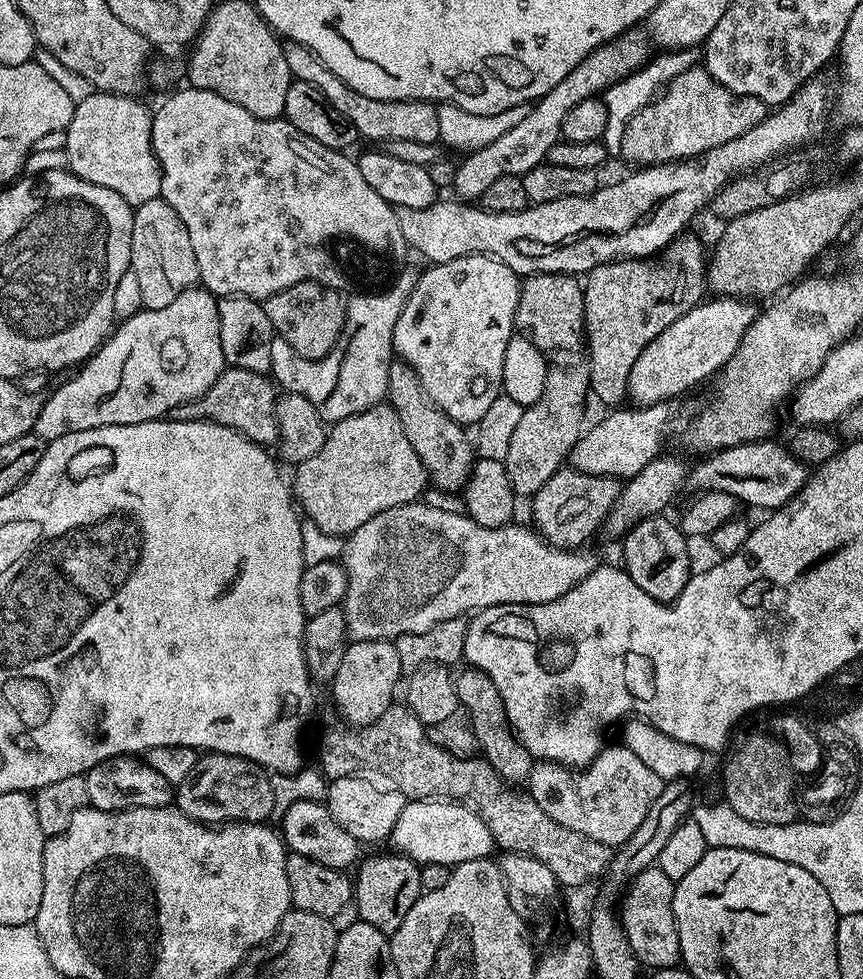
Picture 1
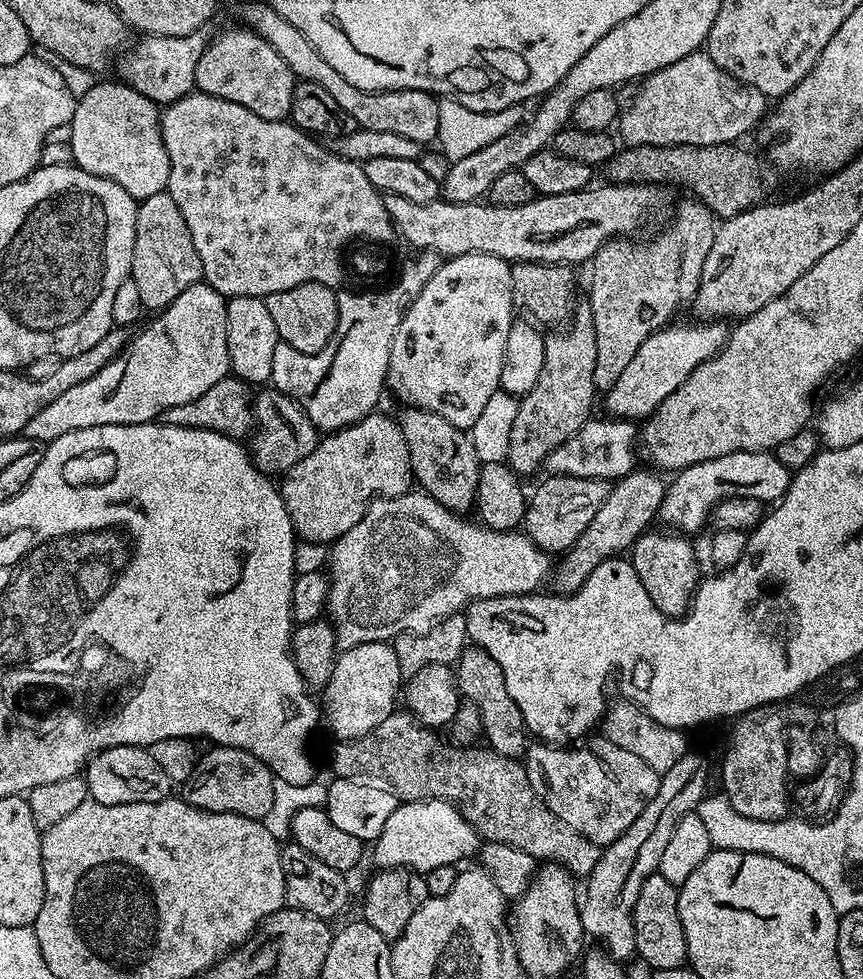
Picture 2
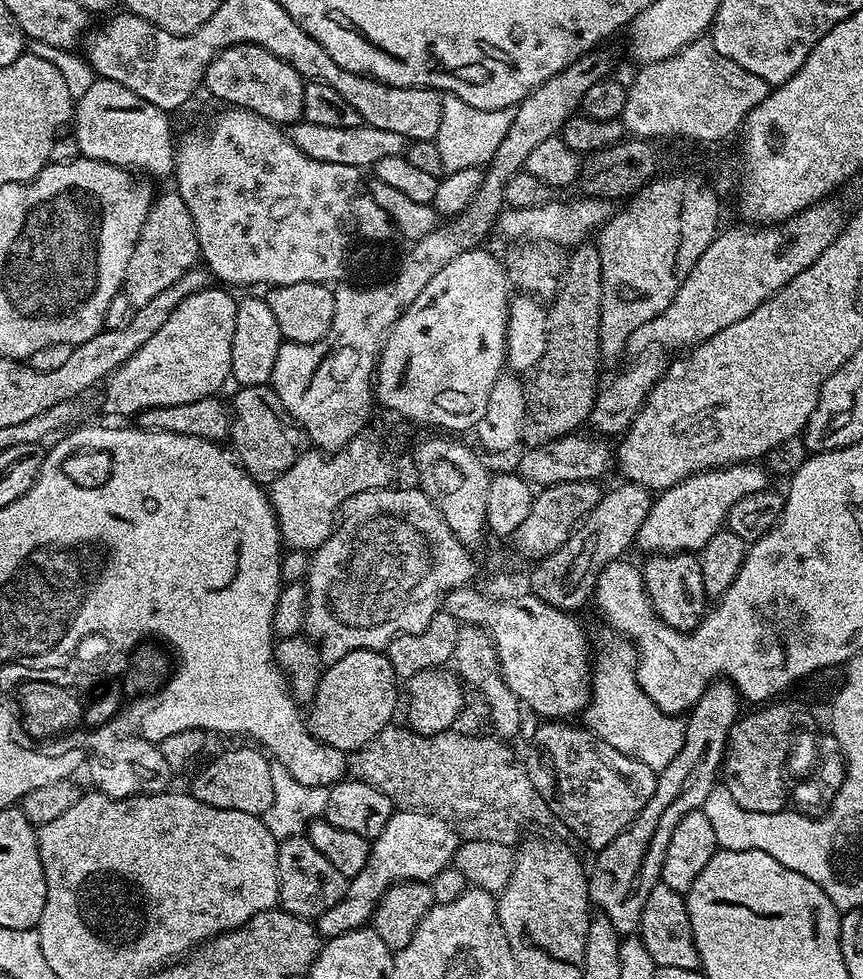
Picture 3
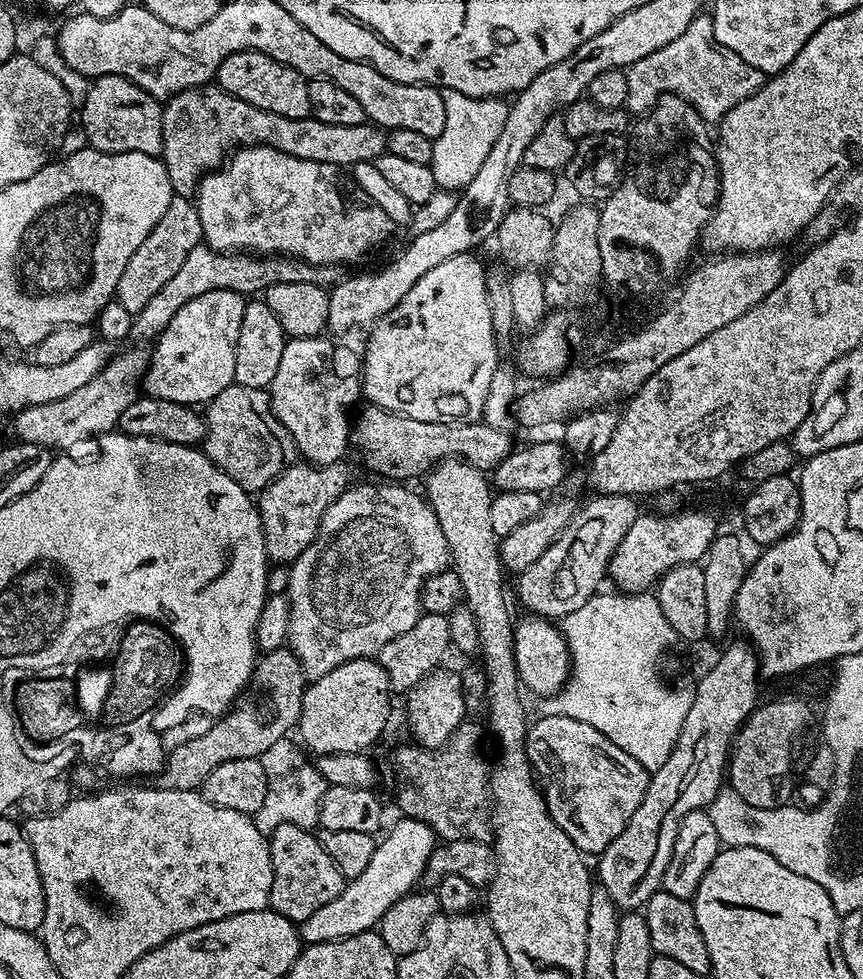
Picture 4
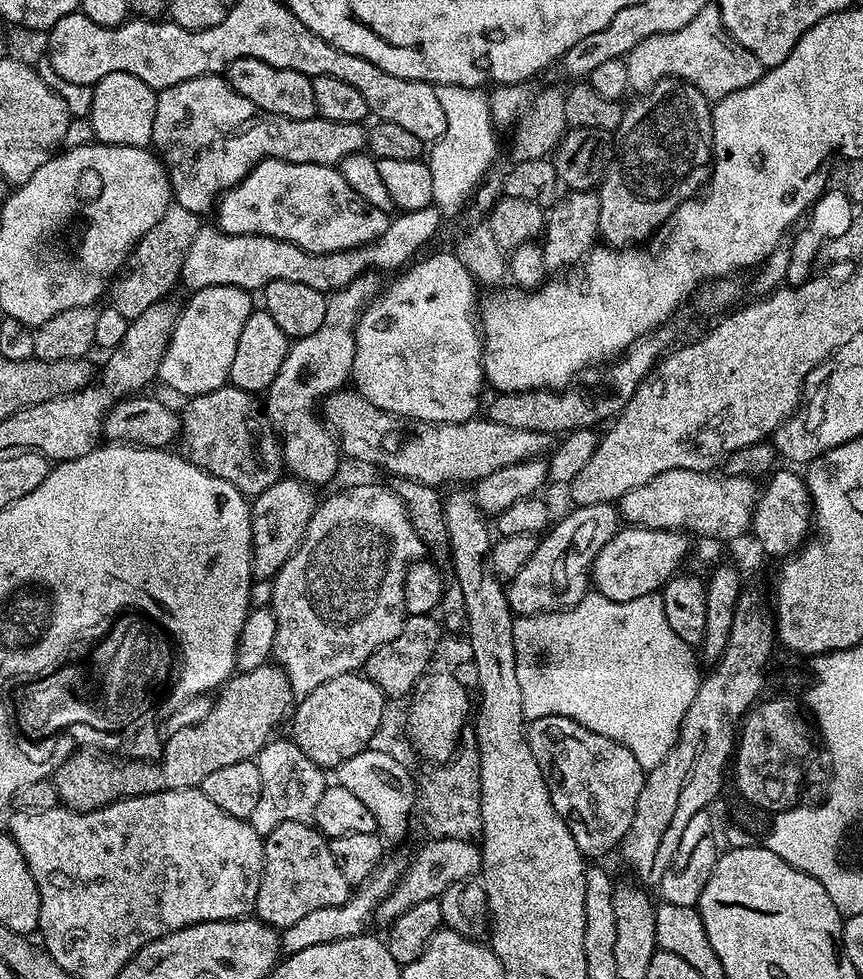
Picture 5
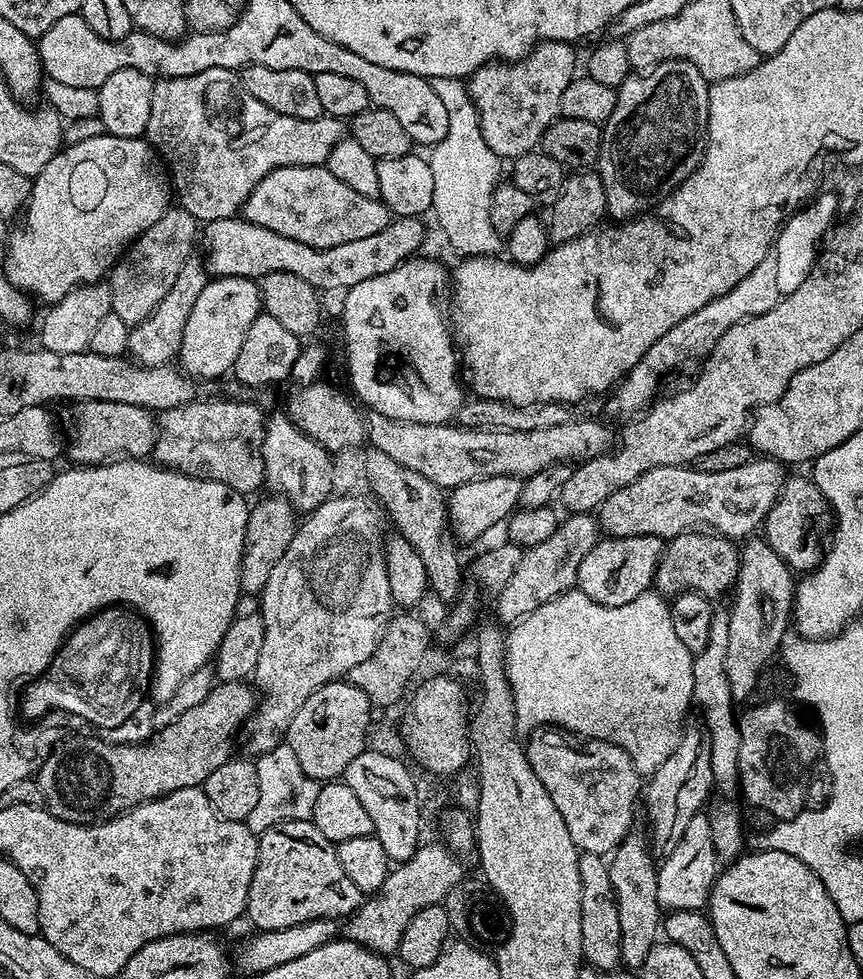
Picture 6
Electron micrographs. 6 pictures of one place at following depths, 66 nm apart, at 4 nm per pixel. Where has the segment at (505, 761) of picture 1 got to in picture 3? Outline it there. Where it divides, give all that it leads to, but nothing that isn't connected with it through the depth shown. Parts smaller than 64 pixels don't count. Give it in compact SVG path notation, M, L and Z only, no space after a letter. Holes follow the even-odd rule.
M465 624L458 630L458 642L454 642L454 654L451 663L454 671L461 681L471 691L482 694L486 698L486 706L490 706L490 728L497 737L509 738L520 732L520 712L522 705L520 700L512 693L510 686L504 681L504 675L500 669L498 650L490 638L490 634L474 624Z

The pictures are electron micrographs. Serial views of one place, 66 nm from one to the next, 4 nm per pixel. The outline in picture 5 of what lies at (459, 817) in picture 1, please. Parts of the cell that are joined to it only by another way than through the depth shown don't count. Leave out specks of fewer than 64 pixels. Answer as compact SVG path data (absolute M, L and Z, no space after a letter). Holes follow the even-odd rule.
M385 862L377 868L374 874L370 874L370 878L366 878L364 884L359 885L349 895L345 904L322 906L322 910L314 910L312 913L303 916L294 926L283 929L283 951L291 954L298 950L307 950L309 946L318 946L326 942L338 942L342 938L361 935L367 929L364 927L367 926L368 919L371 921L375 917L377 906L392 893L393 886L400 881L401 871L401 865Z

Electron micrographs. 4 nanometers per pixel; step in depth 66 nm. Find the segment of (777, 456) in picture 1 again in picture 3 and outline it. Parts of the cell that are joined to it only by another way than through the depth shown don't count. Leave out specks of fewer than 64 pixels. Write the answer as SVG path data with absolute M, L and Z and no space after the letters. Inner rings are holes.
M745 462L742 464L727 464L725 468L709 468L707 472L696 472L682 482L664 489L653 499L650 514L646 514L646 522L636 535L635 547L641 548L644 554L671 554L673 552L691 552L698 554L714 538L716 532L721 531L722 525L727 521L730 506L746 494L754 494L758 490L769 487L770 473L763 463Z

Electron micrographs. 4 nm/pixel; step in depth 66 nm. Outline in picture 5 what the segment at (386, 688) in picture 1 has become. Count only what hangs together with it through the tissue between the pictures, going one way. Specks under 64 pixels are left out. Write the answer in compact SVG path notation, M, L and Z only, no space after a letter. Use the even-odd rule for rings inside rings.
M359 671L330 678L330 682L322 682L318 690L295 705L290 716L291 739L295 740L302 754L310 758L310 762L325 770L335 770L339 764L346 762L346 758L354 758L354 754L364 751L375 741L372 739L384 720L384 703L384 692Z

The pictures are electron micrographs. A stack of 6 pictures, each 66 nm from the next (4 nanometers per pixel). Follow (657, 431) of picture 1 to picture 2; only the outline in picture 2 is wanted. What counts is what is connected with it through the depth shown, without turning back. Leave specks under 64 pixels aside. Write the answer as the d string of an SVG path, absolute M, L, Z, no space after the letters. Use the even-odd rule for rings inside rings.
M589 418L579 432L574 433L562 446L558 446L548 456L546 468L549 473L558 476L577 476L615 482L621 476L633 471L632 443L637 443L638 428L635 423L623 418Z

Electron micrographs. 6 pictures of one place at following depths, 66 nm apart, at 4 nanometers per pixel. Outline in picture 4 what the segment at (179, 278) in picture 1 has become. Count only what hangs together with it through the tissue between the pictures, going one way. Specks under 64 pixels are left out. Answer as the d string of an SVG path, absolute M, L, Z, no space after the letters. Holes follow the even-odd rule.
M173 195L170 206L166 206L166 214L158 218L158 226L146 234L146 242L134 250L130 262L126 262L126 270L122 270L122 278L118 278L118 286L114 297L115 303L126 306L134 314L174 278L174 274L186 262L186 254L194 250L194 246L202 243L202 222L198 218L198 210L195 203L189 197Z

